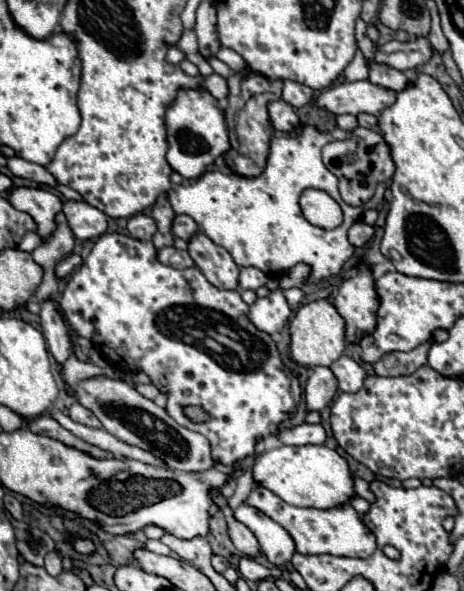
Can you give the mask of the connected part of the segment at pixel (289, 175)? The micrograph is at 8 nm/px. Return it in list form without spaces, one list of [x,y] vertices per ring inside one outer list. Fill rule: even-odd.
[[[305,123],[301,133],[295,135],[295,137],[283,135],[283,137],[273,137],[271,139],[271,151],[269,151],[267,167],[259,177],[247,179],[247,177],[239,177],[239,175],[225,175],[221,171],[207,171],[193,181],[185,181],[181,185],[171,187],[169,193],[167,193],[169,203],[171,203],[175,213],[183,213],[183,215],[193,217],[193,221],[199,225],[199,229],[215,245],[225,247],[239,267],[257,267],[267,277],[283,277],[295,265],[305,263],[305,265],[311,267],[311,273],[309,273],[305,283],[325,281],[331,275],[337,275],[343,269],[345,261],[355,253],[355,247],[347,239],[347,231],[357,219],[361,219],[363,211],[369,207],[369,203],[365,207],[347,205],[337,191],[337,177],[323,165],[323,159],[321,159],[321,149],[323,149],[325,143],[331,143],[331,141],[337,141],[337,139],[347,139],[347,137],[349,137],[349,131],[343,131],[339,127],[335,127],[333,131],[321,131],[315,125]],[[305,189],[321,189],[321,191],[329,193],[343,209],[343,217],[345,217],[343,225],[337,227],[337,229],[331,229],[331,231],[311,225],[299,209],[299,195]]]

